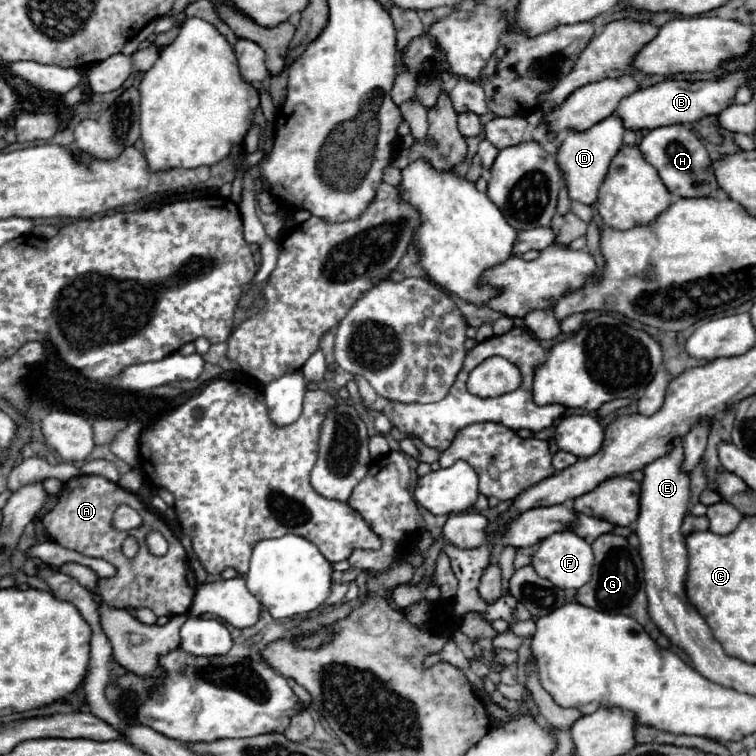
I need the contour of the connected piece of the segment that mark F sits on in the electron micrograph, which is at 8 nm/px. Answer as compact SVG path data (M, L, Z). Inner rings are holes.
M562 531L546 537L532 557L534 571L560 589L580 589L584 583L588 583L588 579L592 577L592 563L594 555L590 545L572 531Z

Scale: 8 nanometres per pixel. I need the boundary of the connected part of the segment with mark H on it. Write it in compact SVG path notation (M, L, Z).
M668 125L652 129L638 145L644 159L658 171L664 185L676 197L714 197L718 187L710 173L710 157L702 141L686 125Z

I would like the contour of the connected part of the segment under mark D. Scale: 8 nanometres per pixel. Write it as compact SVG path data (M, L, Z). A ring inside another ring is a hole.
M616 115L606 117L604 121L592 125L588 131L582 131L582 133L568 131L564 143L560 145L560 149L556 153L556 163L558 163L558 169L562 171L570 201L578 201L578 203L584 203L584 205L596 203L598 191L600 191L600 185L602 185L602 181L608 173L608 167L610 167L614 155L622 147L624 131L626 129Z

